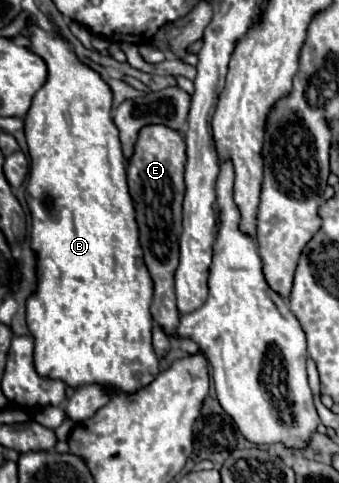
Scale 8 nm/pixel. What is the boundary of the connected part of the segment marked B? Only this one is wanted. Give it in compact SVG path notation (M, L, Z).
M28 19L26 37L30 39L30 51L40 55L48 67L48 79L46 79L44 87L34 95L32 105L24 117L24 133L26 133L30 161L32 161L30 177L28 177L28 185L26 185L26 201L28 201L28 207L32 213L32 249L38 257L38 287L28 299L28 313L26 313L30 335L36 341L34 365L40 375L62 379L70 387L80 387L86 383L106 383L106 385L116 385L110 389L134 393L140 387L148 385L160 373L160 365L158 365L158 357L152 347L152 315L150 315L152 279L150 279L146 265L142 263L142 247L138 243L138 225L136 225L136 217L134 217L134 203L130 199L128 185L126 185L126 165L124 165L126 161L124 161L120 139L118 139L118 127L114 125L114 121L110 117L112 89L94 69L90 69L86 63L82 63L78 59L78 55L70 49L70 43L60 35L60 29L56 25L52 25L52 29L46 31Z

